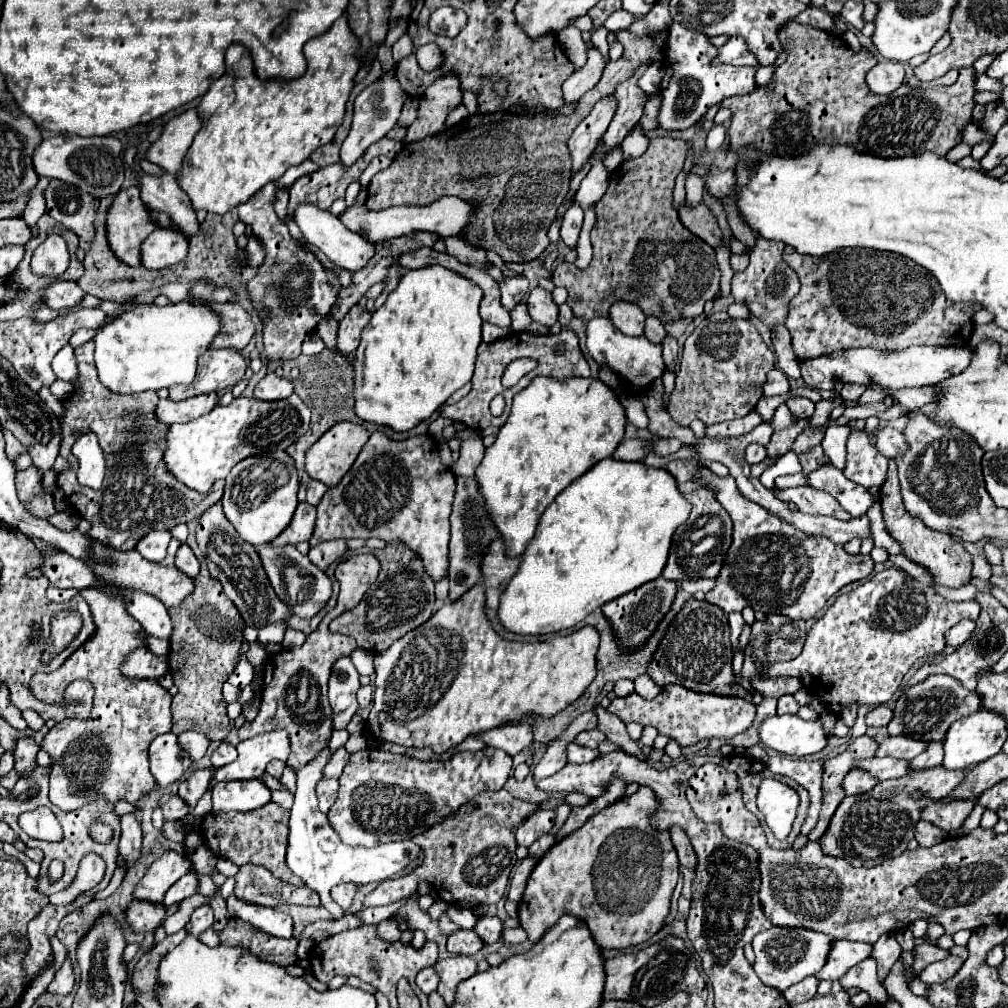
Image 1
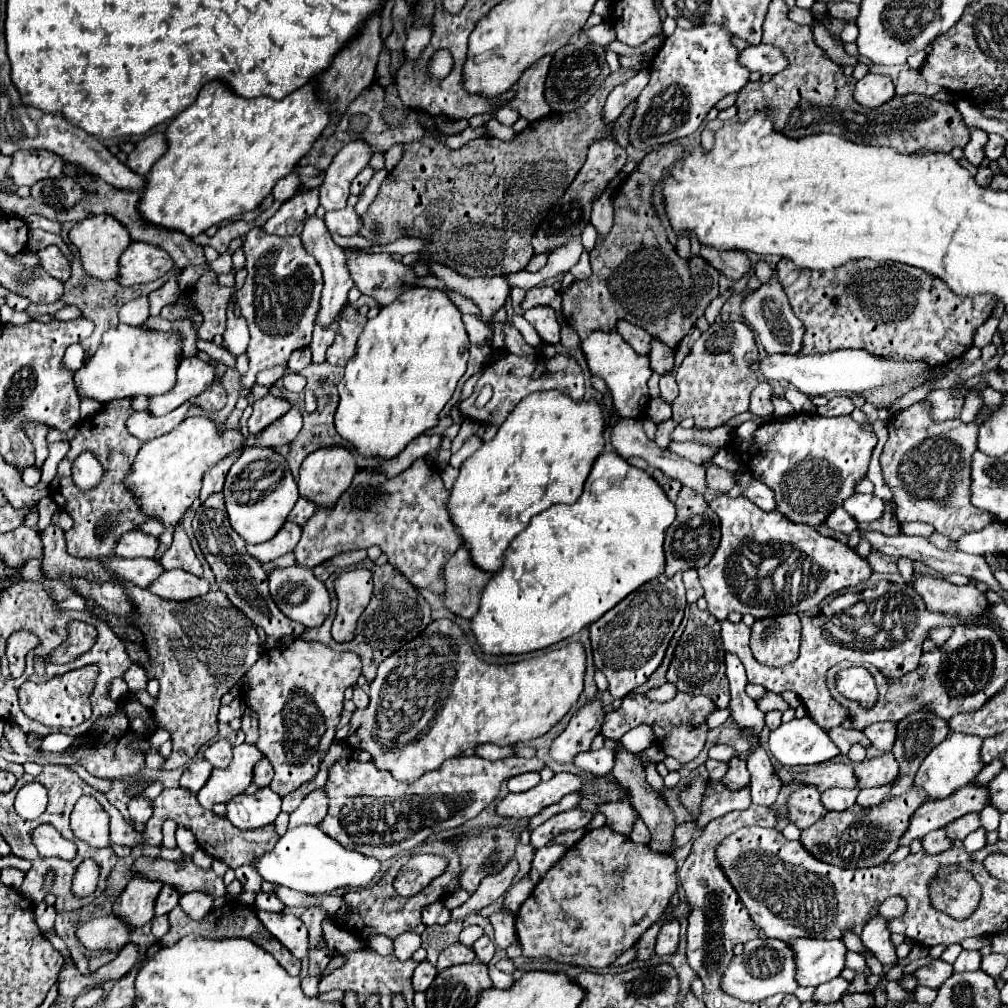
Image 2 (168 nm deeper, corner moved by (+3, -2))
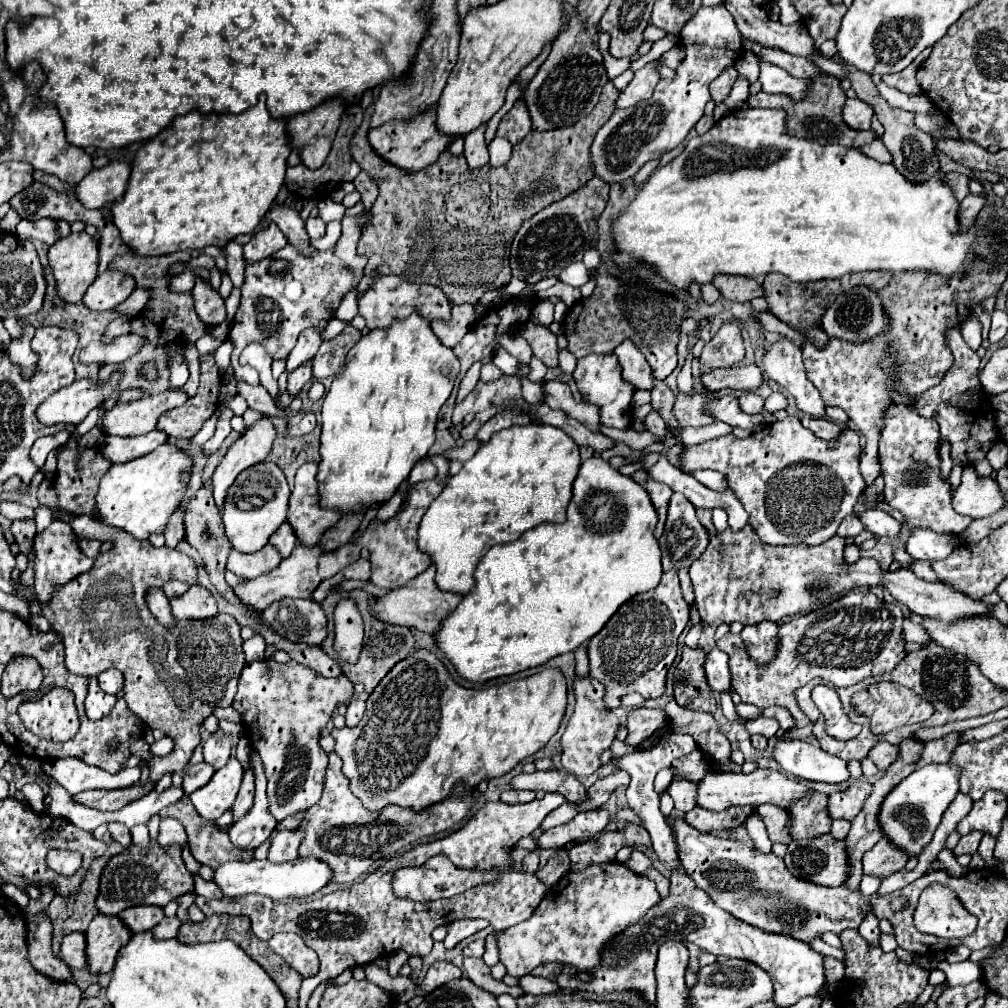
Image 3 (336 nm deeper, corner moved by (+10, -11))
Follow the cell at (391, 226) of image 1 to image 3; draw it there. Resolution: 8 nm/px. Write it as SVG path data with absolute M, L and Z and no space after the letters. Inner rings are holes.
M308 218L304 222L304 228L306 228L310 240L318 240L318 238L324 236L324 222L322 222L322 218Z

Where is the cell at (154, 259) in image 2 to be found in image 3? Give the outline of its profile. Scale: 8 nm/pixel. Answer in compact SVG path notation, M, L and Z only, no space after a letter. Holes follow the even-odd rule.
M106 270L90 284L90 288L82 298L82 304L96 312L112 310L114 306L124 302L132 292L134 292L134 278L124 276L122 272Z

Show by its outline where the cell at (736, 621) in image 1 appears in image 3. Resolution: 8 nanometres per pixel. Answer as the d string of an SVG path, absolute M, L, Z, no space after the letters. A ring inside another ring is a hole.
M850 592L824 608L784 622L780 626L780 648L776 648L776 656L768 666L752 662L742 638L736 634L728 632L722 636L718 648L730 656L732 690L740 694L742 702L756 704L758 708L786 708L796 720L794 728L798 730L808 724L808 718L800 712L794 692L814 678L822 678L832 686L852 686L862 678L892 672L906 654L902 622L904 616L898 604L878 600L872 592Z

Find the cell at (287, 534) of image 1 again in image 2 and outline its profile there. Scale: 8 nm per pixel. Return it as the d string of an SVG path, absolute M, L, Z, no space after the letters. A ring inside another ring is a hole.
M287 521L283 525L283 531L279 531L279 535L275 535L275 539L269 539L267 543L261 543L261 545L247 545L247 553L257 557L261 563L269 563L269 561L293 551L299 539L301 539L301 527L297 523Z

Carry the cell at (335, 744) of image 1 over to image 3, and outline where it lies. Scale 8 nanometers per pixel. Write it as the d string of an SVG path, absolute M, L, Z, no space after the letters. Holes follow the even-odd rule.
M250 752L250 762L252 762L252 772L256 776L256 800L252 810L228 830L232 844L242 850L258 848L272 836L276 828L276 820L268 812L264 764L260 764L260 756L256 756L256 752Z

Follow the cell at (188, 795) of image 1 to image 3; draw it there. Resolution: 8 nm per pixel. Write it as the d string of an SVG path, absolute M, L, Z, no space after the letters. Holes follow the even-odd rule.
M206 762L196 764L196 766L190 766L188 772L186 772L186 776L184 776L184 784L182 784L184 792L186 794L192 794L194 790L206 786L210 782L212 774L214 774L214 768L210 764L206 764Z

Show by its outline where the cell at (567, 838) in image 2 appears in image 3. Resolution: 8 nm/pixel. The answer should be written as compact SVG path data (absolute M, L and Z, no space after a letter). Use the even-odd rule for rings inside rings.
M560 848L560 850L556 850L554 856L550 856L550 860L546 862L546 866L540 872L536 872L536 876L538 876L538 880L544 886L552 888L552 884L556 884L560 878L564 878L568 874L568 870L570 870L568 850Z

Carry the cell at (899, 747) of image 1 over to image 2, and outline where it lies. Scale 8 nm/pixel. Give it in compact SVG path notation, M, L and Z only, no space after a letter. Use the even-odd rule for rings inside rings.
M887 751L879 757L853 763L853 769L859 779L859 789L863 789L863 787L877 787L893 781L899 773L899 763L895 763L895 755Z

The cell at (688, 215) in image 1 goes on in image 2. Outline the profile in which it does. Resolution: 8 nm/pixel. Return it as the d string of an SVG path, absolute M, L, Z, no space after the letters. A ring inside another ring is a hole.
M703 247L699 249L699 255L707 259L717 271L725 273L731 279L739 279L745 273L749 273L749 259L743 251L715 251L715 247Z

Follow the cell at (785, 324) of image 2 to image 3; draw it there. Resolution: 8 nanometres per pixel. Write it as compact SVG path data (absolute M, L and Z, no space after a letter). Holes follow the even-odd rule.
M788 338L774 344L764 356L764 370L768 378L778 382L796 398L798 410L812 418L826 418L820 392L816 392L816 386L806 378L802 352Z

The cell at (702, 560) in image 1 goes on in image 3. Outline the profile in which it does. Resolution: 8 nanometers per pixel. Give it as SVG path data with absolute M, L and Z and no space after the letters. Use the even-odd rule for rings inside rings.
M680 494L668 502L668 518L660 538L662 568L688 568L708 546L708 532L696 518L696 508Z

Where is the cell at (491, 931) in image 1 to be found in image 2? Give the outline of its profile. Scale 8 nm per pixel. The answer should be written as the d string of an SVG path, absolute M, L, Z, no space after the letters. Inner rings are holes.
M483 935L483 937L479 937L479 939L475 941L473 951L477 953L477 959L479 959L479 961L489 963L489 959L491 959L493 953L495 953L495 945L493 945L493 941L491 941L487 935Z

